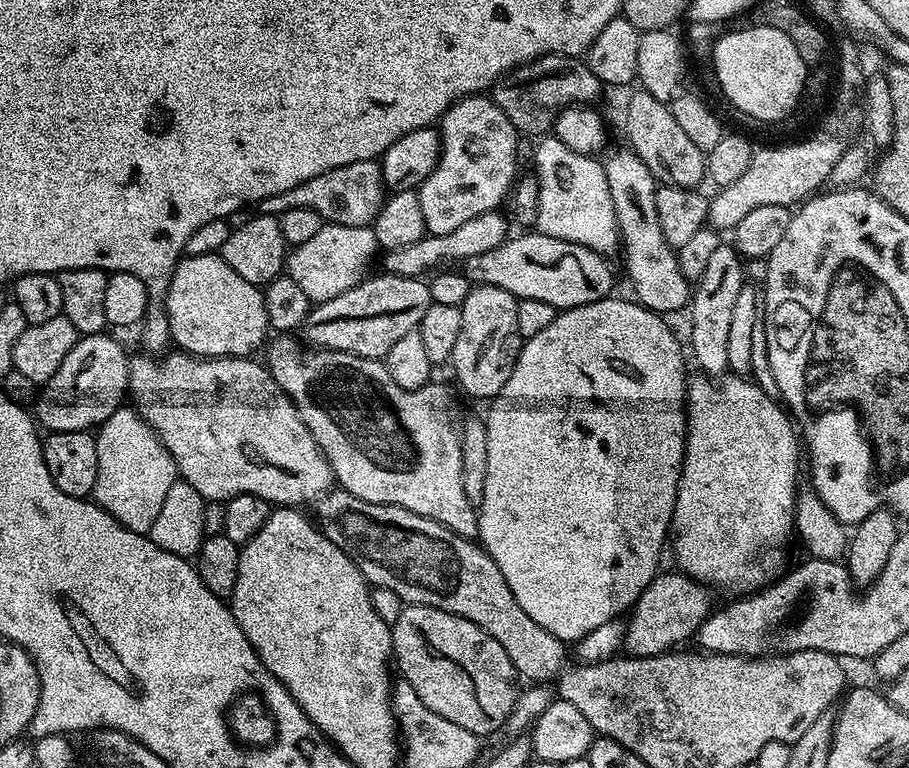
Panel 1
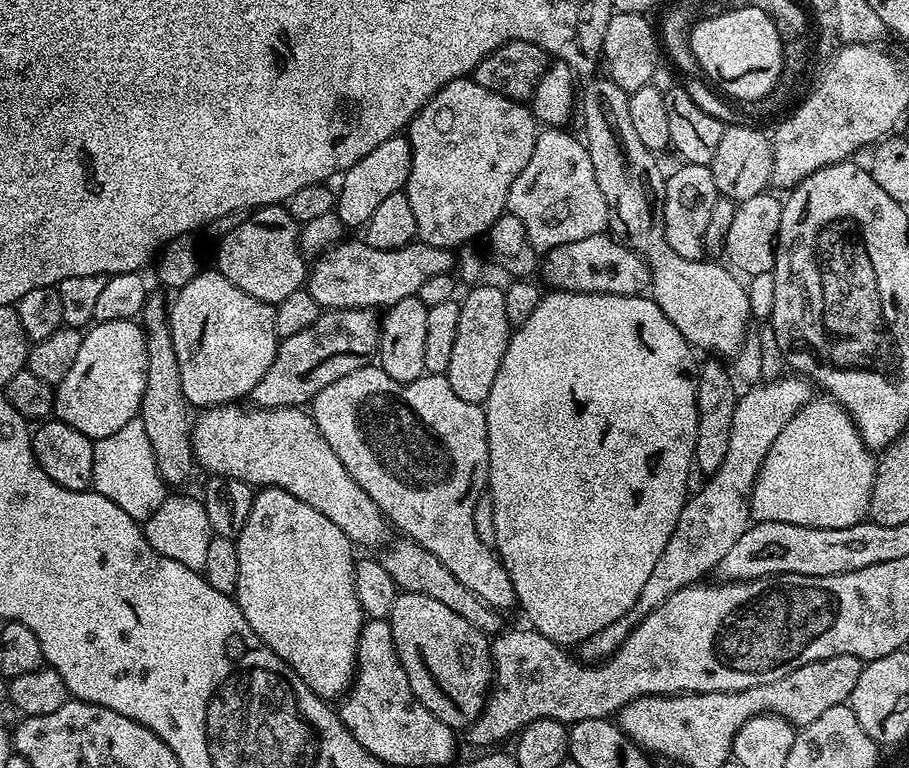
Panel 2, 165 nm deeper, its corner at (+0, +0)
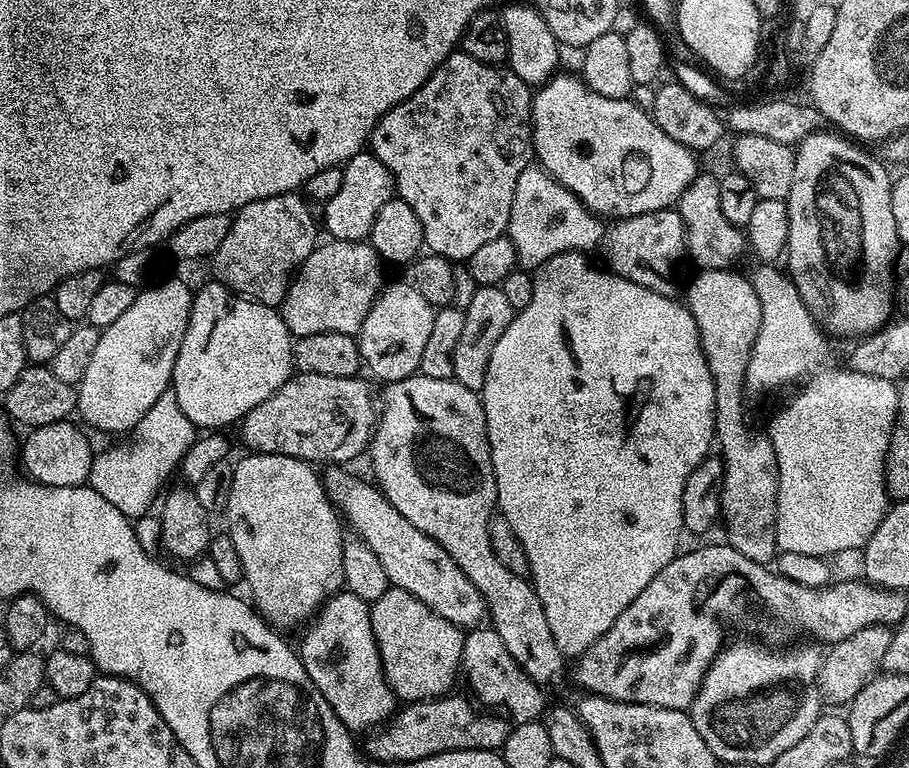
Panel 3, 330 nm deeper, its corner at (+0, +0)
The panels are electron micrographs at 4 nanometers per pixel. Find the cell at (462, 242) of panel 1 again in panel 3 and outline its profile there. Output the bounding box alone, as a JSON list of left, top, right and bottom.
[278,239,385,337]

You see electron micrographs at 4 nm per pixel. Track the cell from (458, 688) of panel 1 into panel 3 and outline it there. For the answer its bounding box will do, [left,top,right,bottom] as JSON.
[370,587,465,701]

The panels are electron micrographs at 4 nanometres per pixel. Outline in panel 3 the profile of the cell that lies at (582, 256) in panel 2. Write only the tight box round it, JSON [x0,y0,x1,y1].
[598,207,686,298]

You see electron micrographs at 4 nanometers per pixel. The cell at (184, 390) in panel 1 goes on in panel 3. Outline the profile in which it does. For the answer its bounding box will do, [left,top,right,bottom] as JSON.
[322,466,486,630]

